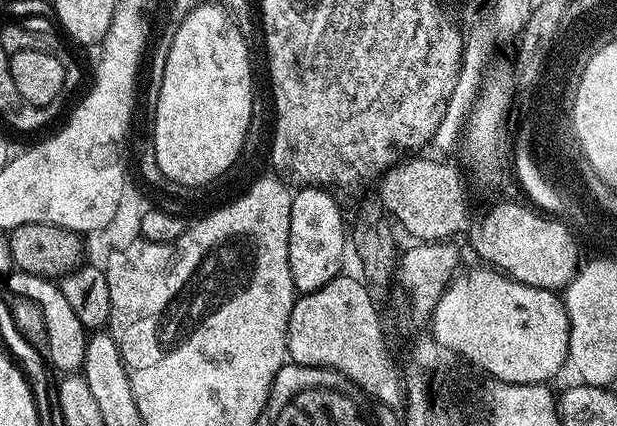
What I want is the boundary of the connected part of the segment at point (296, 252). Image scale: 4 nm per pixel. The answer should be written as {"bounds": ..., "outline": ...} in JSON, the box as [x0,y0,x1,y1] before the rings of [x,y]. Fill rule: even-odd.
{"bounds":[288,185,348,292],"outline":[[[302,185],[293,192],[291,201],[291,231],[288,237],[288,265],[292,269],[292,281],[295,292],[320,291],[328,281],[343,274],[342,258],[348,255],[348,223],[342,220],[342,211],[338,203],[322,185]]]}

